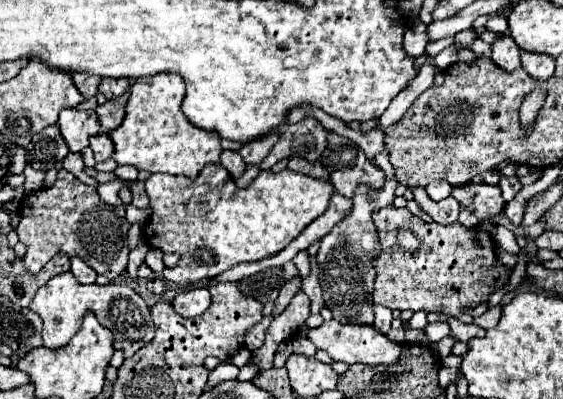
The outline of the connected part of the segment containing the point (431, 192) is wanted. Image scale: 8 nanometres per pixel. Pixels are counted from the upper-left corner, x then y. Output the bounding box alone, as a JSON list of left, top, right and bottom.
[426,180,452,200]

